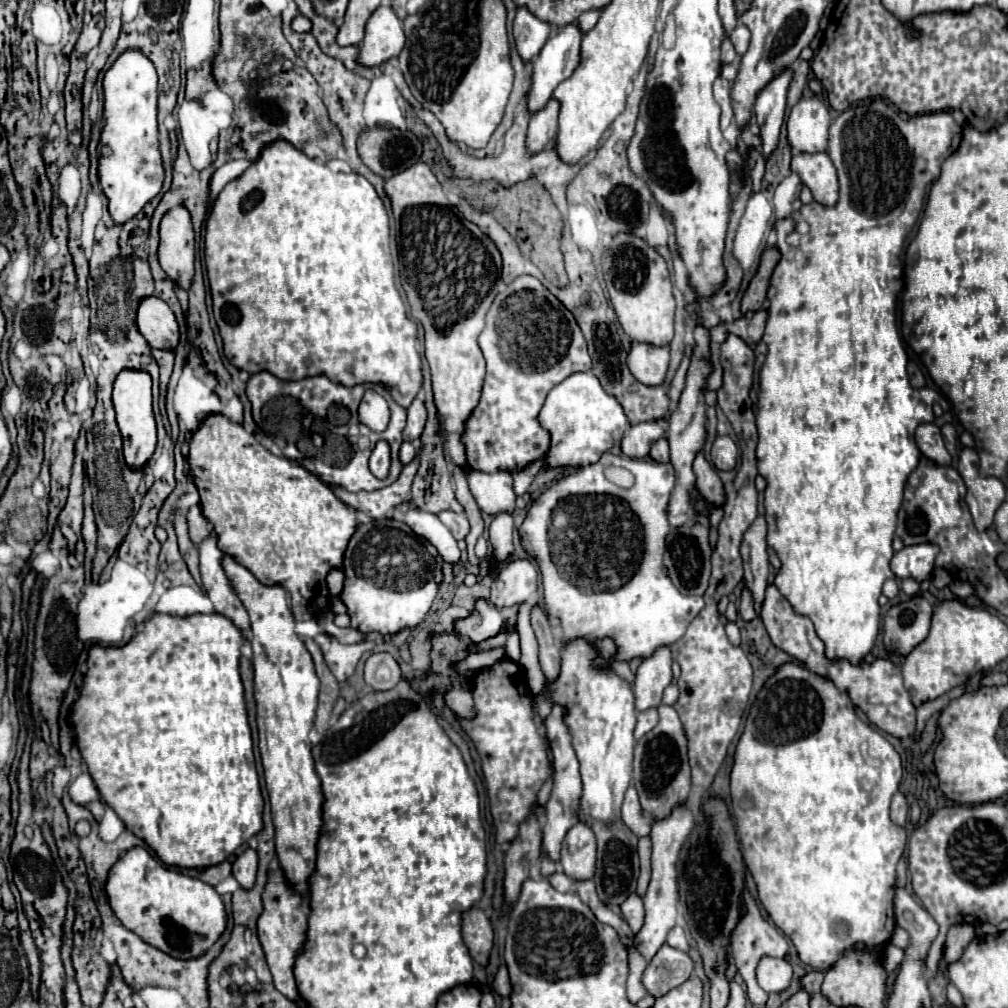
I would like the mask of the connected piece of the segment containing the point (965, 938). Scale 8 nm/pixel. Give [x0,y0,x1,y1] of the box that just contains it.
[944,925,976,963]

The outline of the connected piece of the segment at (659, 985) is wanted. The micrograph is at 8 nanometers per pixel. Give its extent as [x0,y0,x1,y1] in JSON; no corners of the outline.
[644,945,694,997]

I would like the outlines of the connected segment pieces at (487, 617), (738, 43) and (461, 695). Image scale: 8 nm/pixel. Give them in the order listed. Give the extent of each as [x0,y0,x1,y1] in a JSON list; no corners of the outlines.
[[456,601,504,643],[728,23,750,55],[444,679,476,719]]

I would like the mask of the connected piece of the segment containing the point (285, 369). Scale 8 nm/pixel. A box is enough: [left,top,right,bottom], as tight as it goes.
[206,141,422,409]

